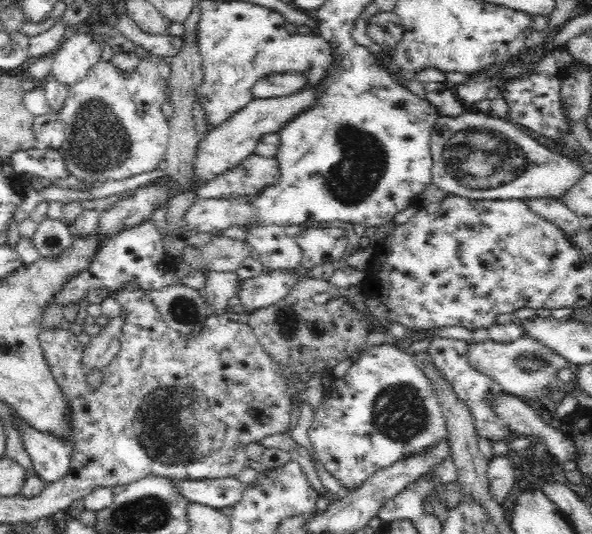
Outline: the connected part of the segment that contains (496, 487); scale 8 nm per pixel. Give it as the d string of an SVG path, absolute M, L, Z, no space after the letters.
M506 456L491 458L486 477L490 502L501 506L514 481L513 465L509 458Z

